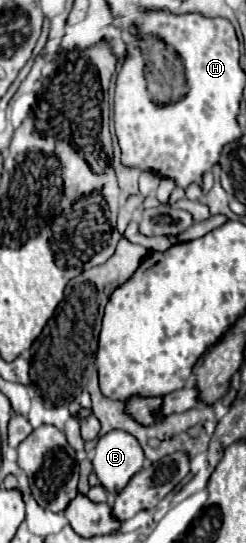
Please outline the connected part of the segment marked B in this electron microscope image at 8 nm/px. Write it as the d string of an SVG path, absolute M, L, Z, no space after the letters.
M107 432L95 444L93 468L99 484L105 486L111 494L123 490L131 476L143 468L143 462L143 450L135 436L131 436L129 432Z

